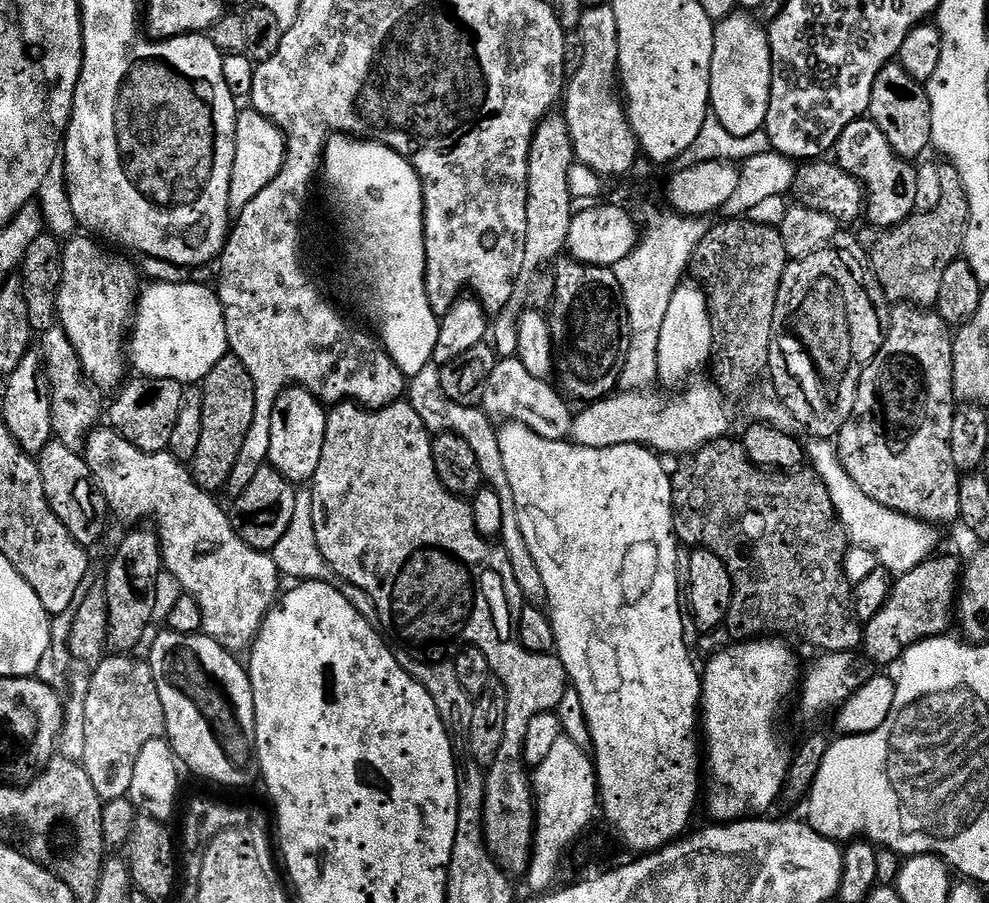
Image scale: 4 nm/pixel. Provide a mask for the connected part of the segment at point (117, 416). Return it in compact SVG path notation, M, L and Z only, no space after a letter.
M135 379L117 391L118 396L110 408L109 425L144 453L165 452L168 450L178 412L185 405L185 387L177 380Z

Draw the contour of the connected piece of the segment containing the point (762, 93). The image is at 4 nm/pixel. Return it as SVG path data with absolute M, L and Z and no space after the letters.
M744 10L731 12L725 20L715 25L714 62L710 70L710 112L717 116L722 126L736 136L748 136L761 131L767 122L772 82L772 52L769 33L765 25L755 20L755 15Z

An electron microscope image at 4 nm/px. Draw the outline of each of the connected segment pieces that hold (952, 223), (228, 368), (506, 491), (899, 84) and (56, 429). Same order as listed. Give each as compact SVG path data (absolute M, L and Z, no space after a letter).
M947 162L939 165L939 182L942 185L942 198L938 206L929 212L916 212L907 220L896 224L893 228L885 228L879 233L873 244L871 269L879 273L880 286L887 289L887 299L902 304L914 304L918 308L931 309L936 305L942 287L942 276L946 268L954 261L961 259L964 247L964 235L968 229L968 199L962 186L962 174L953 164Z
M229 352L202 381L203 388L204 401L198 404L202 412L202 436L198 454L194 454L190 462L190 471L201 490L216 494L219 488L229 487L234 462L238 462L242 442L246 442L246 434L250 434L255 414L255 386L242 361Z
M435 363L422 366L416 376L411 377L407 385L407 403L422 418L422 422L428 427L429 433L456 432L466 442L470 442L470 450L478 457L478 466L482 466L482 474L487 487L493 488L502 498L502 530L498 537L499 543L509 554L527 553L526 538L522 538L522 526L518 526L518 514L514 506L514 490L510 490L510 478L506 478L506 466L502 462L502 450L498 446L498 432L487 412L480 408L467 408L458 406L458 402L450 402L442 390L440 381L440 368Z
M898 62L881 70L873 86L869 117L886 136L894 152L904 160L915 161L931 147L932 110L925 85L915 81Z
M57 326L46 330L39 340L38 352L43 357L44 368L52 384L52 435L66 446L70 446L70 450L80 452L89 433L97 427L101 393L84 375L78 350L74 350L74 342L70 342L64 328Z

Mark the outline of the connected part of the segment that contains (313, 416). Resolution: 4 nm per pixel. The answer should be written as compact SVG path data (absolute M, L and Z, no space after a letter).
M301 387L286 388L277 399L273 408L273 416L270 418L270 450L266 454L266 460L271 467L278 470L285 480L293 486L300 486L303 482L311 481L312 476L318 470L318 462L322 462L322 446L326 442L326 422L328 412L325 405L316 399L316 396Z

